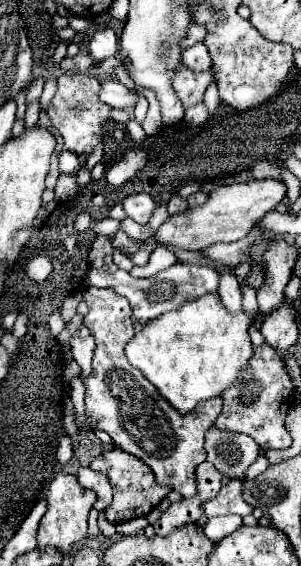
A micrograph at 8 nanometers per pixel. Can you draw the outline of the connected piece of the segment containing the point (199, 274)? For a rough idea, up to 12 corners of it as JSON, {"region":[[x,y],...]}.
{"region":[[175,263],[137,279],[91,269],[87,283],[123,295],[147,323],[187,301],[217,293],[211,267]]}

